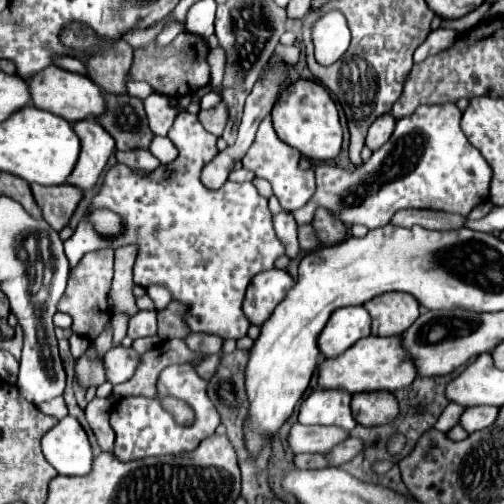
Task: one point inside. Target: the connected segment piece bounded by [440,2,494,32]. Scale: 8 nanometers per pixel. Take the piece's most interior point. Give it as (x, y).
(470, 20)

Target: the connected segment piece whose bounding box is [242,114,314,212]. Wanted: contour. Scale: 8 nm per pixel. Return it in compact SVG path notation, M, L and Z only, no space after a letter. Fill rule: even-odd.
M268 114L260 122L256 138L254 138L250 150L246 152L246 156L242 158L242 166L246 170L252 170L258 178L266 178L272 184L274 196L280 200L280 206L284 210L294 212L294 210L302 208L314 194L314 170L298 170L298 160L300 160L298 150L294 150L292 146L284 144L278 138L278 134L274 132L274 126L272 126L272 116Z

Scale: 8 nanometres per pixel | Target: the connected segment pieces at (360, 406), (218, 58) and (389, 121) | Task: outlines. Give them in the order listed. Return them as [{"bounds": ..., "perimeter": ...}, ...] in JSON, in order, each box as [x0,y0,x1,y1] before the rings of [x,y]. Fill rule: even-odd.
[{"bounds":[352,392,398,426],"perimeter":[[[362,392],[352,396],[354,420],[362,426],[390,422],[398,414],[398,402],[392,392]]]},{"bounds":[208,48,226,88],"perimeter":[[[222,48],[210,50],[210,54],[208,54],[208,66],[210,66],[210,86],[212,88],[220,86],[220,82],[222,82],[224,62],[226,62],[226,56],[224,56]]]},{"bounds":[366,114,396,150],"perimeter":[[[382,114],[378,116],[372,126],[368,128],[368,136],[366,136],[366,146],[370,150],[378,150],[394,132],[396,126],[396,118],[392,114]]]}]

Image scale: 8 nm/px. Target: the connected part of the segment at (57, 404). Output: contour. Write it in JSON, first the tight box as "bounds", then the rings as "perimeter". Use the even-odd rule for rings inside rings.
{"bounds":[38,398,68,420],"perimeter":[[[54,398],[54,400],[50,400],[50,402],[44,402],[42,406],[38,406],[44,414],[50,414],[50,416],[56,416],[58,420],[60,418],[64,418],[64,416],[68,416],[68,408],[66,408],[66,404],[64,404],[64,398]]]}

